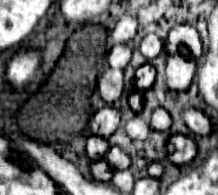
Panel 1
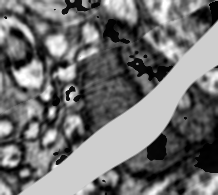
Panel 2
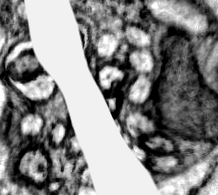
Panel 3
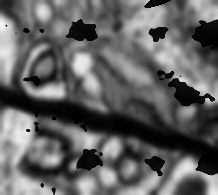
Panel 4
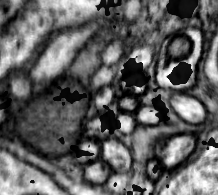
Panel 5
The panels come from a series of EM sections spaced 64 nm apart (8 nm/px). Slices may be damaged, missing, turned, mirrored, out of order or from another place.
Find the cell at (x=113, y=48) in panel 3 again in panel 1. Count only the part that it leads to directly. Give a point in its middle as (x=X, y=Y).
(x=151, y=47)

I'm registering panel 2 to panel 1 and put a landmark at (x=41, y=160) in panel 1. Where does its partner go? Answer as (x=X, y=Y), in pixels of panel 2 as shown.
(x=160, y=192)

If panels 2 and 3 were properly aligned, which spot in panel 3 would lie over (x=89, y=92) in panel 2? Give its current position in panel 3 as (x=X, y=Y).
(x=162, y=85)

